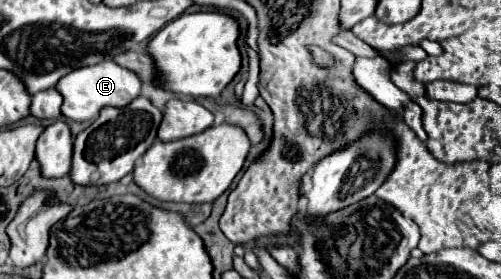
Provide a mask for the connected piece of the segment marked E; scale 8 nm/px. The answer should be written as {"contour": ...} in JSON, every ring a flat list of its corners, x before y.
{"contour":[[104,61,98,65,88,65,80,67,68,75,64,75,56,89,62,93,64,103,62,103,62,115,72,119,72,121,90,121,100,115,104,107,124,107,132,99,136,99,142,91,140,77,134,71,128,71,120,67,116,61]]}

